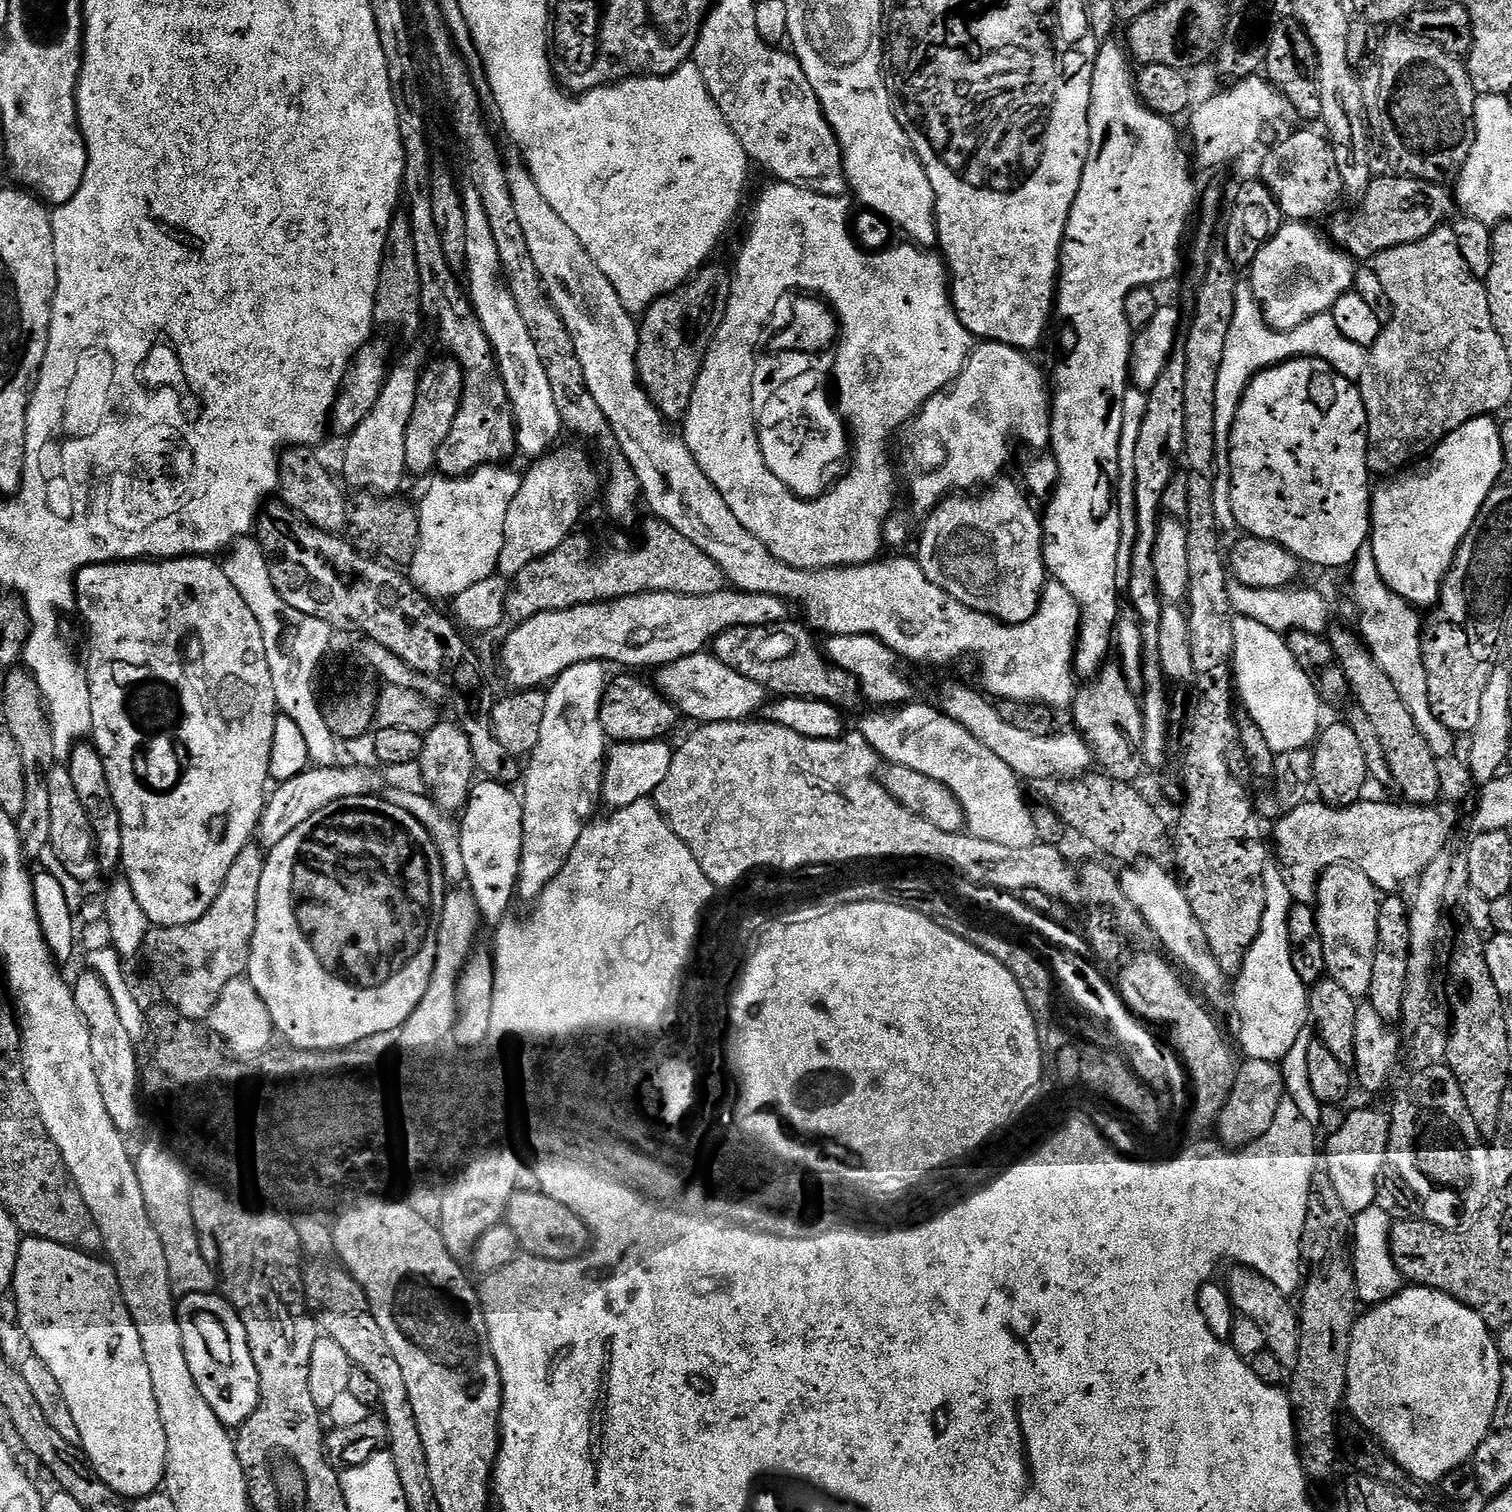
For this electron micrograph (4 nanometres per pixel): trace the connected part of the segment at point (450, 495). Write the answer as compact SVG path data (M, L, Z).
M484 465L464 477L437 477L420 504L419 546L408 576L428 599L461 597L470 586L492 576L504 544L504 521L521 475L506 466Z

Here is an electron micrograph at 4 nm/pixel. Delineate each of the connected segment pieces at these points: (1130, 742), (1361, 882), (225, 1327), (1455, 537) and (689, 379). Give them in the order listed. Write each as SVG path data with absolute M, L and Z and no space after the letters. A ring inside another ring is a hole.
M1116 662L1104 668L1102 666L1096 676L1085 684L1077 689L1070 709L1075 731L1087 742L1099 764L1101 762L1103 773L1118 781L1137 781L1136 778L1146 765L1143 752L1143 709L1135 691L1129 688Z
M1349 864L1327 868L1320 875L1320 884L1316 887L1316 932L1320 935L1327 975L1355 998L1367 997L1370 990L1381 901L1381 893L1374 882L1370 882L1362 870Z
M202 1292L181 1295L178 1315L186 1362L202 1398L206 1398L225 1428L238 1429L255 1412L260 1400L258 1370L254 1358L250 1358L250 1346L246 1342L240 1314L232 1309L223 1295Z
M1479 416L1458 426L1458 430L1441 440L1423 459L1397 471L1391 478L1385 479L1388 480L1385 484L1380 484L1377 488L1375 485L1371 493L1370 547L1374 562L1378 562L1378 574L1382 574L1388 589L1413 606L1432 606L1437 603L1440 585L1452 567L1452 559L1456 557L1462 538L1470 530L1474 518L1478 518L1478 510L1496 488L1496 483L1504 472L1500 424L1494 421L1492 416Z
M712 267L701 268L691 280L678 289L678 293L669 293L653 300L643 313L644 321L641 319L638 324L640 341L636 365L639 368L640 380L656 408L670 422L681 421L688 412L690 398L704 362L704 353L712 337L716 335L716 329L724 320L724 307L728 305L732 293L732 276L729 269L727 272L724 268Z

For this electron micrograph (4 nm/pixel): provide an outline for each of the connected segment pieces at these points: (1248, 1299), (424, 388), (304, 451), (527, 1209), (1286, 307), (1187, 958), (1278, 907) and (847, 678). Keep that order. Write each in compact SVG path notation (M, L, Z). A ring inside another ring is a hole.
M1243 1266L1229 1267L1226 1289L1232 1307L1237 1313L1250 1318L1262 1330L1267 1351L1287 1370L1295 1368L1299 1358L1299 1320L1289 1297L1282 1294L1267 1276L1258 1274L1252 1268Z
M455 358L436 360L423 369L418 398L414 402L414 414L410 414L410 426L406 426L406 462L405 469L409 473L417 472L424 476L435 469L436 455L446 436L454 426L455 416L459 412L464 392L464 371Z
M312 448L285 449L280 456L278 496L297 515L324 532L343 533L347 529L348 500Z
M515 1191L505 1211L506 1224L514 1232L519 1247L539 1260L572 1260L584 1255L590 1247L590 1233L583 1220L559 1205L554 1198L545 1196L541 1191L533 1191Z
M1301 221L1283 223L1279 231L1264 244L1248 268L1251 293L1258 301L1267 324L1278 331L1289 331L1318 314L1327 313L1336 304L1338 298L1353 287L1353 277L1343 276L1340 250L1310 226L1313 225Z
M1147 861L1141 865L1142 870L1128 868L1119 875L1120 886L1123 892L1142 914L1153 937L1164 946L1163 951L1175 962L1186 962L1186 972L1199 983L1203 978L1218 978L1222 973L1220 964L1214 958L1213 948L1202 930L1201 923L1190 909L1190 902L1185 896L1183 885L1162 868L1159 861Z
M1270 860L1264 865L1263 890L1266 906L1262 926L1236 974L1232 986L1233 1013L1238 1018L1238 1040L1243 1055L1249 1060L1277 1063L1290 1052L1300 1031L1309 1025L1310 992L1292 958L1289 922L1294 901L1277 861Z
M792 621L774 627L732 627L713 639L712 653L724 665L758 682L767 693L777 697L812 697L828 701L842 710L856 707L862 702L858 679L824 657L819 643L817 646L814 640L813 631L807 625Z

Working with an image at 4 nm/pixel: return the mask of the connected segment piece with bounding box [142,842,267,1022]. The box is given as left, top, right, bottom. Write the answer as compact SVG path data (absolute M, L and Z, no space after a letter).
M254 842L248 844L238 854L218 898L202 918L186 926L153 927L149 930L143 955L163 994L163 1001L180 1016L197 1022L205 1021L226 984L247 973L257 926L258 887L266 860L261 846Z

